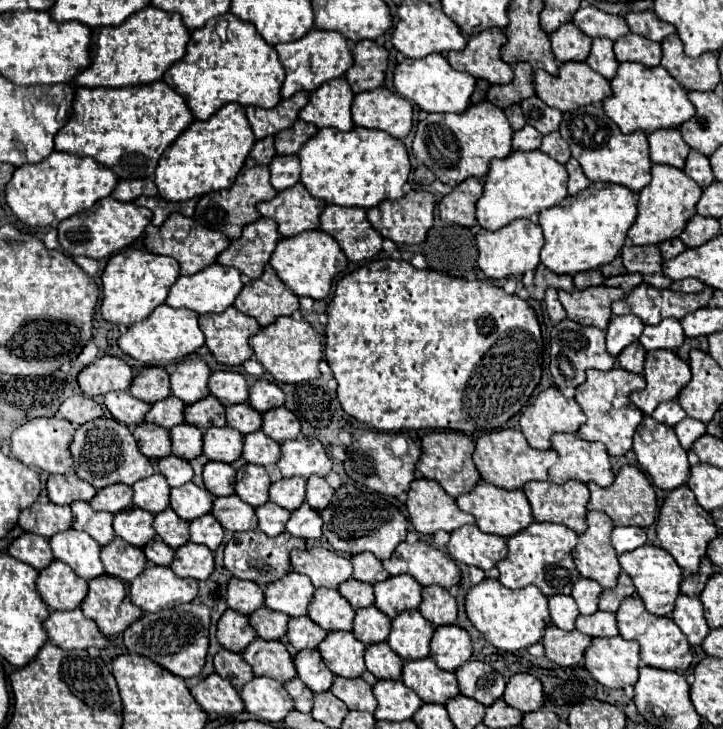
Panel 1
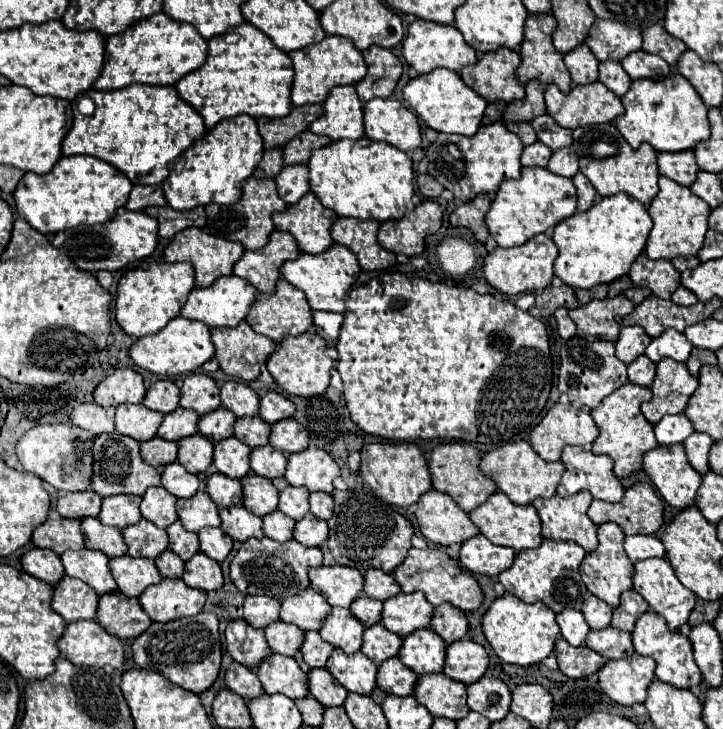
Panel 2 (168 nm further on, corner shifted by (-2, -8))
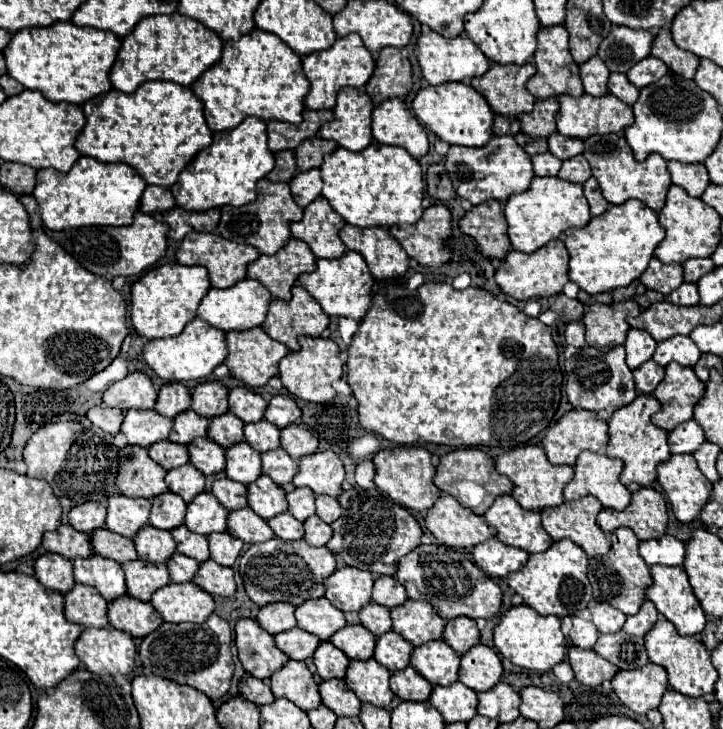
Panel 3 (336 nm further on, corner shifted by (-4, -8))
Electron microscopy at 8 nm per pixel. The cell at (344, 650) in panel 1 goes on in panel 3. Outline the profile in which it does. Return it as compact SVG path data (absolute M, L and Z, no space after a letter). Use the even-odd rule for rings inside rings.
M352 660L344 682L362 702L386 708L394 698L394 692L390 690L390 676L392 674L374 660Z

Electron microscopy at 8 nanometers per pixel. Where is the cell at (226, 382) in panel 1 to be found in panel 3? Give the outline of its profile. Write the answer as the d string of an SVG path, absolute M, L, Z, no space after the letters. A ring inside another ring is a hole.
M234 388L230 390L230 412L236 414L240 420L248 422L258 422L264 418L264 410L266 410L266 400L252 392L250 388Z

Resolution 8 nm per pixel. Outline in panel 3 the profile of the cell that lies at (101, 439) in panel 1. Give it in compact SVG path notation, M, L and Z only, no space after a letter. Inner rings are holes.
M126 446L120 450L120 470L118 470L118 488L124 496L142 496L142 498L154 498L158 494L168 492L168 486L164 482L166 470L156 464L148 456L148 448L142 446Z

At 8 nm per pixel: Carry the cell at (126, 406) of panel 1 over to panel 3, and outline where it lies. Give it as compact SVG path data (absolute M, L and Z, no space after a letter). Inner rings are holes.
M128 410L122 422L122 434L126 436L128 444L138 446L152 446L154 442L166 440L174 422L156 410Z

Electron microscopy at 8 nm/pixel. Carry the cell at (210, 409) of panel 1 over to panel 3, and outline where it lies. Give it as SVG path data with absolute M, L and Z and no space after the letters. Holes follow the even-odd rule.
M226 412L226 414L210 420L208 438L214 440L216 444L220 444L222 448L230 448L244 440L244 426L246 424L238 416Z

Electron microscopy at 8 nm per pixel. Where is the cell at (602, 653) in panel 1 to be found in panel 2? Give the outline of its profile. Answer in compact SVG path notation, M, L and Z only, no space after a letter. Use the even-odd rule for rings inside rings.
M632 656L632 660L608 660L598 670L602 692L622 706L646 700L646 688L654 678L654 660L648 656Z

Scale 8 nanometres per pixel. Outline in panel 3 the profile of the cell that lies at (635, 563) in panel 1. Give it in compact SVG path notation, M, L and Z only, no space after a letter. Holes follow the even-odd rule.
M654 566L654 568L650 568L650 574L654 578L654 584L646 590L646 598L650 602L654 602L658 612L664 614L676 626L680 636L696 636L696 634L700 634L702 628L706 626L706 614L704 614L700 602L696 600L694 592L692 592L692 586L688 582L688 576L686 576L684 568Z

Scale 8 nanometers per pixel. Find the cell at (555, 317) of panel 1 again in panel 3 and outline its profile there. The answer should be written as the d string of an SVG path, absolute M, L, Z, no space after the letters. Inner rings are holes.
M570 322L566 326L566 342L576 346L576 348L584 348L586 346L584 334L586 334L586 328L584 328L582 322Z

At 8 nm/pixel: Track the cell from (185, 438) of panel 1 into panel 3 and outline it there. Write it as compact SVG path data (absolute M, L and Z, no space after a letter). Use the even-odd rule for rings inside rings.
M198 438L188 446L190 464L194 464L202 474L218 474L226 468L224 448L214 444L210 438Z

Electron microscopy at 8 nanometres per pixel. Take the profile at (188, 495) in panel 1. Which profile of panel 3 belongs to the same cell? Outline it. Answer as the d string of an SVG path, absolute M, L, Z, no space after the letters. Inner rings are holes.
M202 492L188 504L184 524L192 532L208 536L212 532L226 532L226 518L228 510L210 492Z

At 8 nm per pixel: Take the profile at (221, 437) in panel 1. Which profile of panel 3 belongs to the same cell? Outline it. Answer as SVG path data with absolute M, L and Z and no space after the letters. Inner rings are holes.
M240 442L226 448L226 476L248 486L262 474L260 452L250 444Z

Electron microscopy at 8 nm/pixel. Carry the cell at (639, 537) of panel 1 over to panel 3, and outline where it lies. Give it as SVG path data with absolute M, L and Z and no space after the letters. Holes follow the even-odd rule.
M666 534L658 540L640 542L640 556L648 566L664 564L664 566L682 566L686 558L686 546L682 540Z

